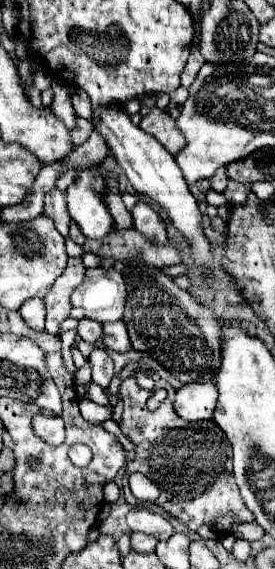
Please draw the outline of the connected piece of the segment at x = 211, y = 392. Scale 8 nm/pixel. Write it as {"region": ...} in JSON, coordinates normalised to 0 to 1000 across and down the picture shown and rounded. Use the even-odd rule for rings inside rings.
{"region":[[[698,671],[669,675],[640,689],[633,703],[633,721],[655,735],[684,742],[720,742],[720,738],[764,738],[778,714],[785,714],[785,678],[764,671]]]}

